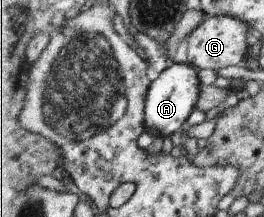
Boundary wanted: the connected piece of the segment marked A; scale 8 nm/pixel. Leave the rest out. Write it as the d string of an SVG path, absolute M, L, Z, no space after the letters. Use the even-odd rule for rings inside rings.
M189 63L170 64L167 70L154 77L146 98L145 133L164 139L179 131L187 119L195 112L201 95L201 79L198 69Z

